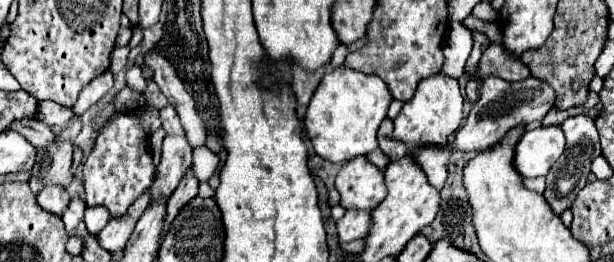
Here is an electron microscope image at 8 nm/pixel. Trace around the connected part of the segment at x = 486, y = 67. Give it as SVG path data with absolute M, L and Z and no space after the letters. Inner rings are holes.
M491 44L483 52L483 56L477 64L477 72L475 72L475 78L479 78L479 80L485 76L499 76L509 82L518 82L528 78L530 71L517 58L507 58L499 44Z

